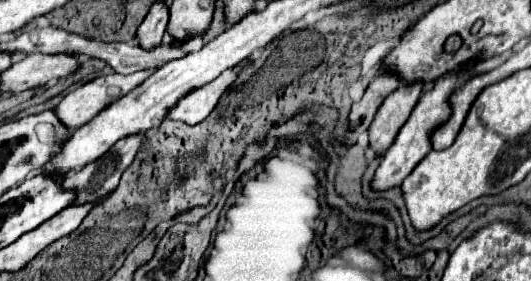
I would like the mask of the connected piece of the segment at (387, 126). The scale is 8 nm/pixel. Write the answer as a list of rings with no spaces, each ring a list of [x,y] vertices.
[[[421,84],[399,86],[385,98],[369,128],[369,148],[375,152],[375,156],[383,156],[385,150],[393,144],[397,132],[401,130],[411,110],[415,108],[421,90],[423,90]]]

